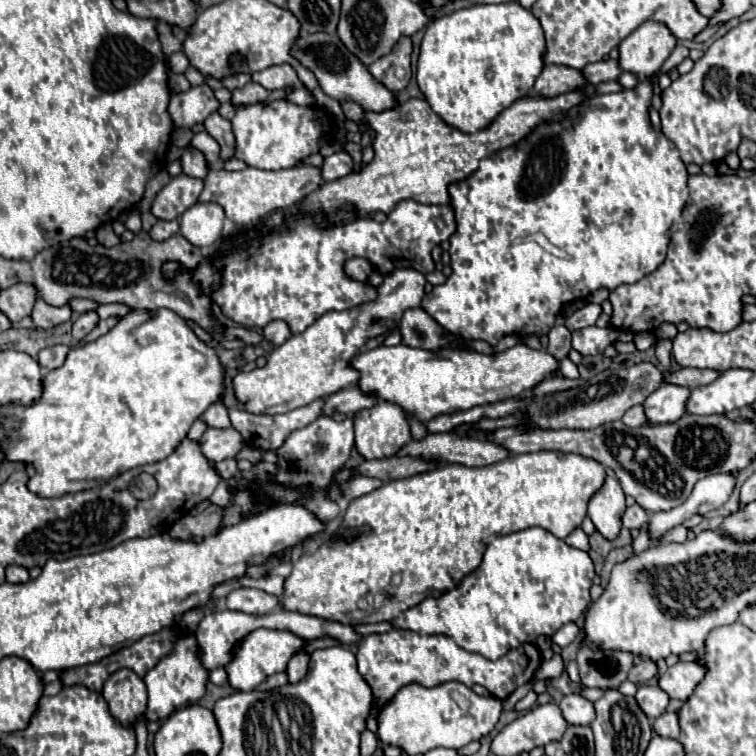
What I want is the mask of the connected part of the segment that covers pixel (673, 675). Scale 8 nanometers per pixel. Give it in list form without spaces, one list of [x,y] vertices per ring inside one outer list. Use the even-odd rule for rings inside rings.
[[[678,662],[678,664],[670,666],[664,676],[658,678],[658,686],[670,698],[678,698],[684,702],[694,692],[696,684],[700,684],[700,680],[704,678],[704,672],[708,672],[708,668],[704,668],[704,664]]]

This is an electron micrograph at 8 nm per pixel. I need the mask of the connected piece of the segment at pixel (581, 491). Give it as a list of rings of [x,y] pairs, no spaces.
[[[542,450],[532,454],[510,454],[508,460],[484,468],[442,464],[410,478],[386,482],[378,490],[350,502],[338,528],[338,534],[354,538],[350,544],[344,540],[324,542],[314,554],[300,556],[292,574],[286,578],[282,608],[330,622],[358,624],[358,620],[346,618],[350,612],[358,610],[358,600],[364,598],[370,610],[374,596],[382,594],[384,606],[366,622],[390,622],[400,612],[418,606],[422,600],[440,598],[444,592],[456,588],[468,572],[474,572],[480,566],[484,548],[488,548],[496,536],[540,526],[556,538],[566,538],[586,518],[588,500],[602,488],[604,480],[606,468],[596,460],[588,460],[580,454]]]

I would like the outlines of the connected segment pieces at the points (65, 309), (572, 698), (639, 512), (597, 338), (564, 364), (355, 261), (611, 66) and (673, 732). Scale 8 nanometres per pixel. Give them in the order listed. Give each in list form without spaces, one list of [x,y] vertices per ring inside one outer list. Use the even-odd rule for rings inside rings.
[[[36,300],[36,306],[34,306],[34,312],[32,312],[32,320],[38,328],[54,328],[58,324],[64,324],[70,320],[70,306],[62,306],[62,308],[56,308],[56,306],[50,306],[46,304],[44,300]]]
[[[578,694],[564,696],[564,700],[560,702],[560,708],[562,708],[566,722],[572,726],[590,726],[592,720],[596,718],[594,704]]]
[[[634,504],[634,506],[630,506],[630,508],[626,508],[626,512],[624,512],[624,516],[622,516],[622,524],[626,526],[626,528],[640,528],[642,524],[646,524],[648,522],[648,512],[644,512],[644,508],[640,508],[638,504]]]
[[[588,326],[582,330],[572,332],[572,348],[578,350],[582,356],[592,356],[604,352],[608,344],[612,344],[618,338],[616,328],[598,328],[598,326]]]
[[[568,357],[560,361],[560,374],[569,379],[579,378],[577,366]]]
[[[350,258],[350,260],[344,264],[344,272],[346,272],[348,278],[364,282],[364,280],[374,272],[374,268],[372,268],[370,262],[364,260],[364,258]]]
[[[610,58],[610,60],[596,62],[596,64],[588,64],[582,68],[582,72],[590,84],[600,84],[600,82],[608,82],[608,80],[618,80],[622,70],[620,70],[618,60]]]
[[[664,712],[654,720],[654,732],[658,736],[666,738],[678,738],[680,736],[680,722],[678,722],[678,712]]]

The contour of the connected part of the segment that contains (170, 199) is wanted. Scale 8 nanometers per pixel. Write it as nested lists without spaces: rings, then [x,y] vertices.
[[[178,174],[156,194],[150,212],[158,220],[178,220],[184,214],[184,210],[198,202],[202,190],[204,180]]]

